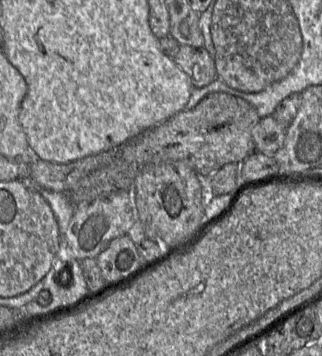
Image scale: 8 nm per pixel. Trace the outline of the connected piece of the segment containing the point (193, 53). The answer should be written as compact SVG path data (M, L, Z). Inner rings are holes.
M181 45L172 58L188 75L194 88L202 88L217 79L215 61L204 48Z

